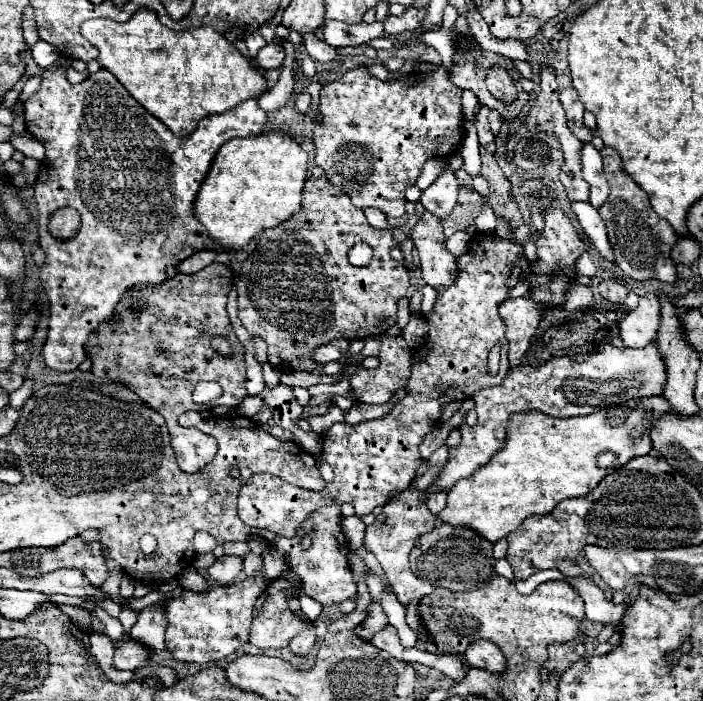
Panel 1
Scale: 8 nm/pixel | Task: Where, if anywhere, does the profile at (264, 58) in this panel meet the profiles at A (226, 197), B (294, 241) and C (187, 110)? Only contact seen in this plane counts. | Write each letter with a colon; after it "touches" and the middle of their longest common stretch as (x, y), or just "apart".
A: apart
B: apart
C: touches (257, 67)

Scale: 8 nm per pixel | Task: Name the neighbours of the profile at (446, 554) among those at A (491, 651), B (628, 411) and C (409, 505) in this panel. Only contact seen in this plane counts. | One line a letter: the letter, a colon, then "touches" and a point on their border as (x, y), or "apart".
A: apart
B: touches (468, 527)
C: touches (411, 551)

